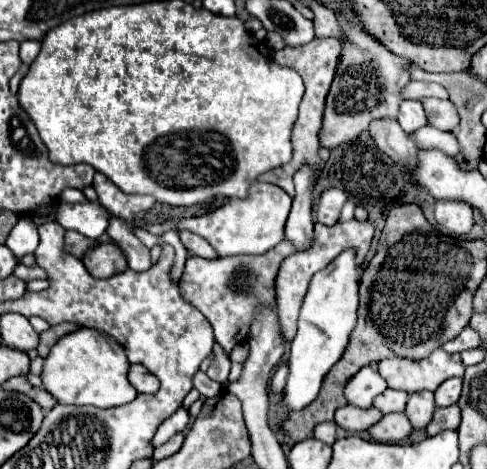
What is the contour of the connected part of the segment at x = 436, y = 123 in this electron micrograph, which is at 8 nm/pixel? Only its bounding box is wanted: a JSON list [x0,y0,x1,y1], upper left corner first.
[424,100,460,132]

